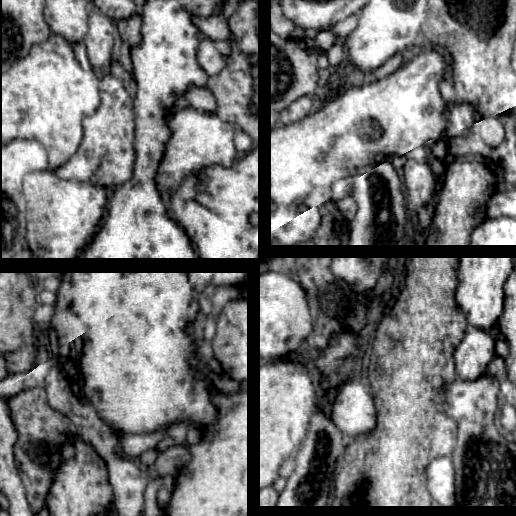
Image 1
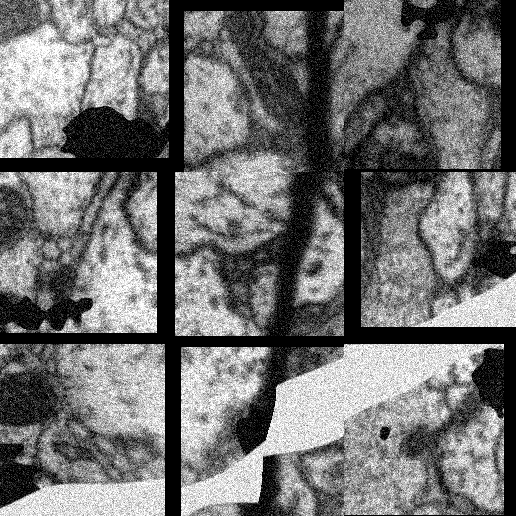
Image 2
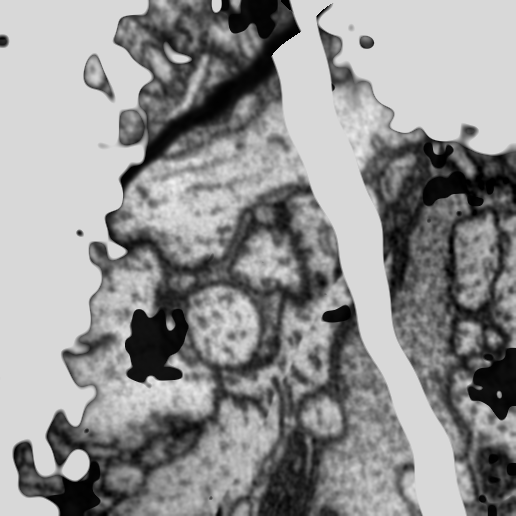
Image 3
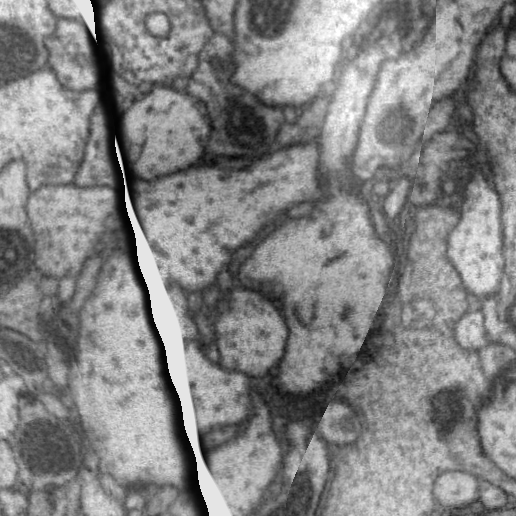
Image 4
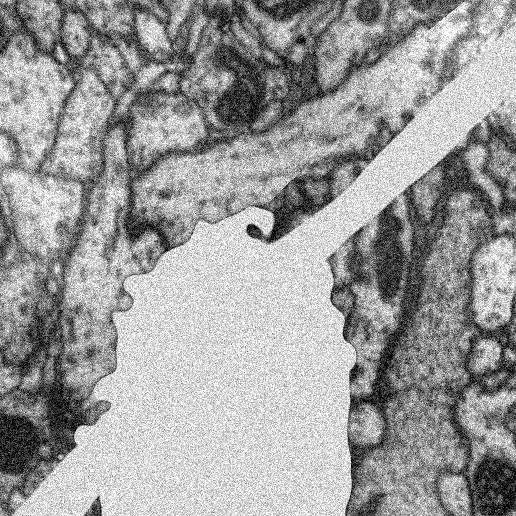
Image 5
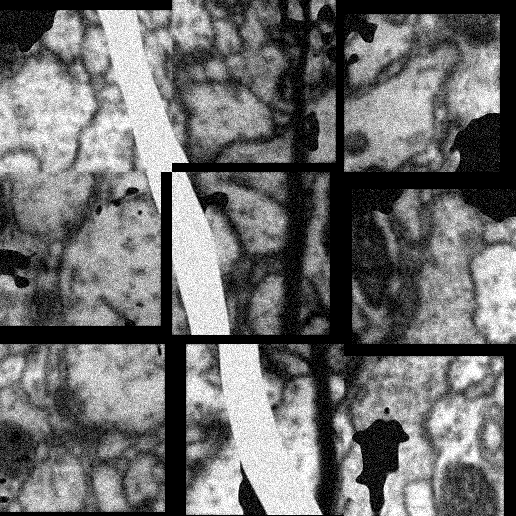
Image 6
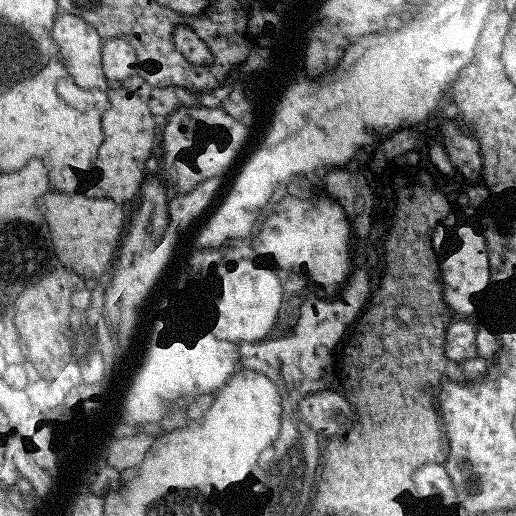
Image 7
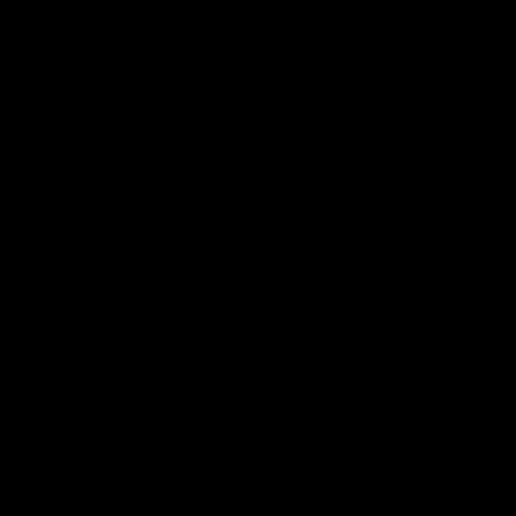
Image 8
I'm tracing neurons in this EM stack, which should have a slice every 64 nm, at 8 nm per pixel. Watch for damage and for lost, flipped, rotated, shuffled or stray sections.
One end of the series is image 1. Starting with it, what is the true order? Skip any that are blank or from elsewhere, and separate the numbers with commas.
1, 6, 5, 3, 7, 2, 4

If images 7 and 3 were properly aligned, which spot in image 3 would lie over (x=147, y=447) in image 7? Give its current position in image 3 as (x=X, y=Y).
(x=140, y=478)

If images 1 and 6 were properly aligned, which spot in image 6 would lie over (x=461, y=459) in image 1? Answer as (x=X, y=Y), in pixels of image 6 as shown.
(x=440, y=482)

